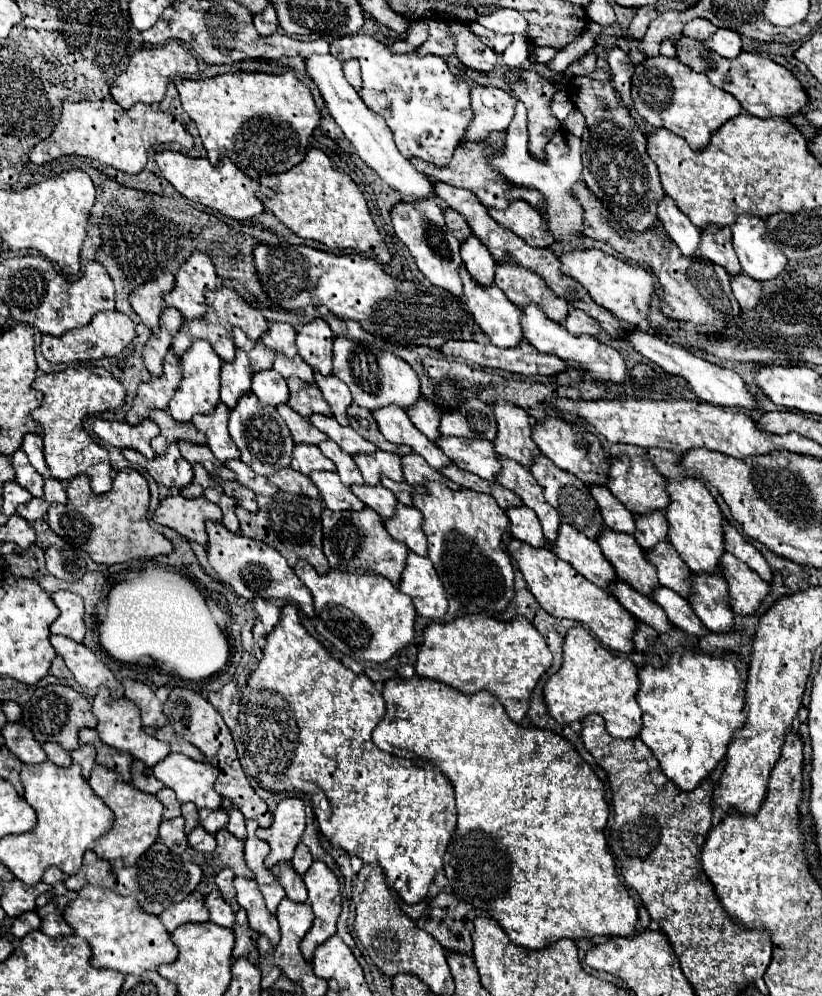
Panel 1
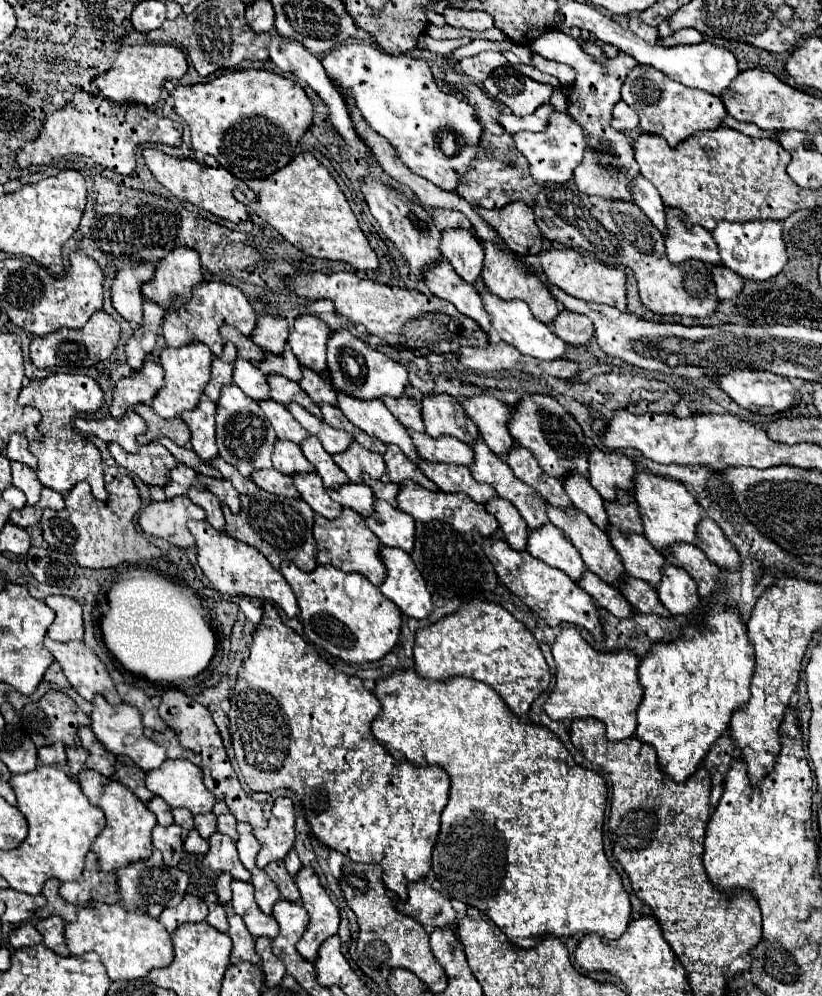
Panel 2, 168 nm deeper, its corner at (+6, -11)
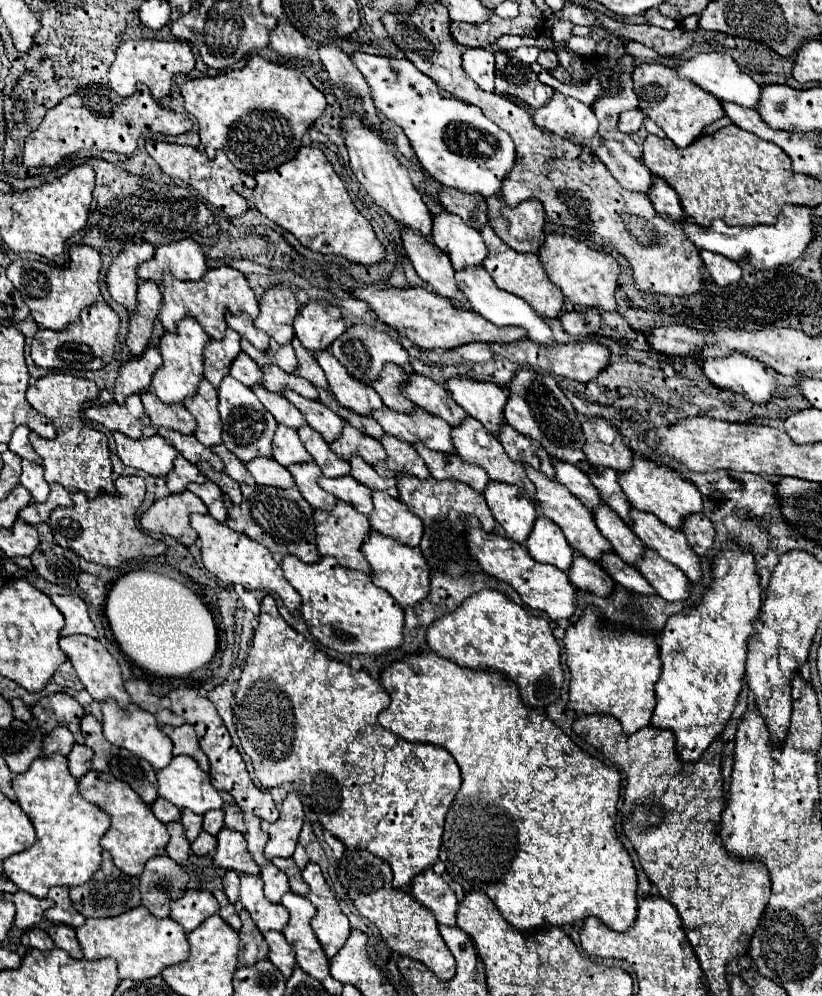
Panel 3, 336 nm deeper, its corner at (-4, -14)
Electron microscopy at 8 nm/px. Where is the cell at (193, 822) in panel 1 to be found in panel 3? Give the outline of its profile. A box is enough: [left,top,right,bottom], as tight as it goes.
[182,810,202,842]

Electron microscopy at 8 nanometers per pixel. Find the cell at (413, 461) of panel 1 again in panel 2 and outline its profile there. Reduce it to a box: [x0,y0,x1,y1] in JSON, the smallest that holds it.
[380,445,440,491]

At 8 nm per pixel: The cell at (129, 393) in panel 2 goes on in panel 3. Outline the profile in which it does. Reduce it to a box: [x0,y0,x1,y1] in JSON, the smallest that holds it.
[114,348,162,404]

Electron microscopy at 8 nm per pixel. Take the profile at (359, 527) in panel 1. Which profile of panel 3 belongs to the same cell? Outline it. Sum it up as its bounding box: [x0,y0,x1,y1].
[314,500,370,574]

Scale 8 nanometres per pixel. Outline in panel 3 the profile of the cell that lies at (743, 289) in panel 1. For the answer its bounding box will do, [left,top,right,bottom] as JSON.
[700,250,742,286]

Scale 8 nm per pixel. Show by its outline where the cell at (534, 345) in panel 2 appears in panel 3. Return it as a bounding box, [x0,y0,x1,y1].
[456,266,554,346]

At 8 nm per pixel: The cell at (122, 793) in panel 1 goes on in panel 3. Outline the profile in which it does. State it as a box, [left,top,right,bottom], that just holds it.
[78,770,168,876]

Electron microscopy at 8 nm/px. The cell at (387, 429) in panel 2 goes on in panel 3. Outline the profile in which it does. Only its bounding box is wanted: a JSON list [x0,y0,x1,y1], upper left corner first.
[314,348,384,416]

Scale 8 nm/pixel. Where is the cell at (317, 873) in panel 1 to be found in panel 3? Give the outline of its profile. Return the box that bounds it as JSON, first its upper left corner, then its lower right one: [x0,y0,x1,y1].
[302,862,350,958]

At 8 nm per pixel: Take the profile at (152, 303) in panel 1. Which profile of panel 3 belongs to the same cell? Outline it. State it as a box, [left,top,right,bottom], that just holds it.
[106,244,154,312]

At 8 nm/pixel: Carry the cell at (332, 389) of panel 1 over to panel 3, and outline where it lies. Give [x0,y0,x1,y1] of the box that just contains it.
[292,338,328,388]

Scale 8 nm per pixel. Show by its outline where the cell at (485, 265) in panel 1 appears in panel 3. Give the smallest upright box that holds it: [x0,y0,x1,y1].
[422,196,486,270]

